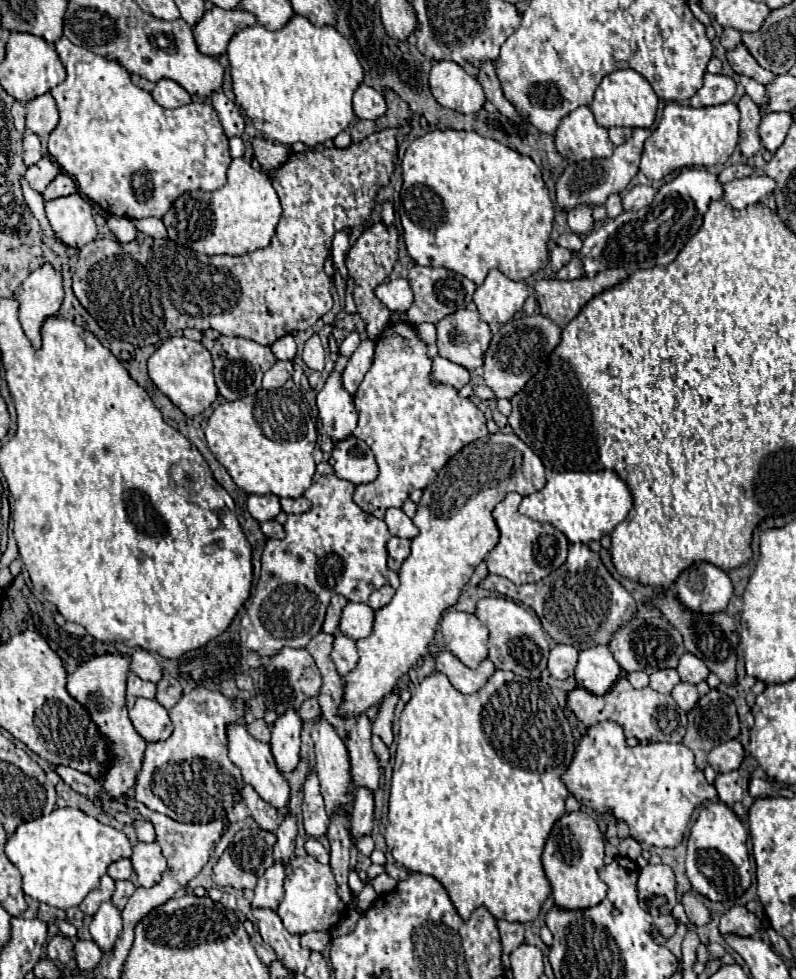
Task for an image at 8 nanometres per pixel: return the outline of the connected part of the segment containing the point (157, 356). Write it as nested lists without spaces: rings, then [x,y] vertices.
[[[171,336],[155,350],[147,366],[153,384],[187,416],[197,416],[205,412],[217,398],[211,352],[201,342],[189,340],[185,336]]]

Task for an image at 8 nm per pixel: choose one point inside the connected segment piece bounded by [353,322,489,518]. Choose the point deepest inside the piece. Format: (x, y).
(413, 425)

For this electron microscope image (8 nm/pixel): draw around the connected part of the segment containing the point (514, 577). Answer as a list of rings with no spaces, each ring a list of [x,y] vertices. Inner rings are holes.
[[[507,494],[495,506],[493,516],[499,526],[501,538],[499,538],[499,544],[487,554],[485,564],[489,568],[489,574],[505,576],[513,584],[527,584],[527,582],[537,582],[537,580],[549,576],[551,572],[555,572],[557,568],[561,568],[561,564],[567,558],[569,540],[561,532],[557,532],[553,526],[519,514],[519,510],[517,510],[519,504],[521,504],[519,494]],[[545,536],[551,536],[551,552],[543,550],[543,546],[541,546],[541,538],[545,538]]]

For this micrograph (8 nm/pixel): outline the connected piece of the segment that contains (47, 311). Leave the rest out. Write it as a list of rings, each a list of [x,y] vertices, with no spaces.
[[[43,264],[33,270],[17,290],[19,322],[27,338],[41,346],[41,324],[47,316],[55,316],[63,302],[63,276],[53,264]]]

